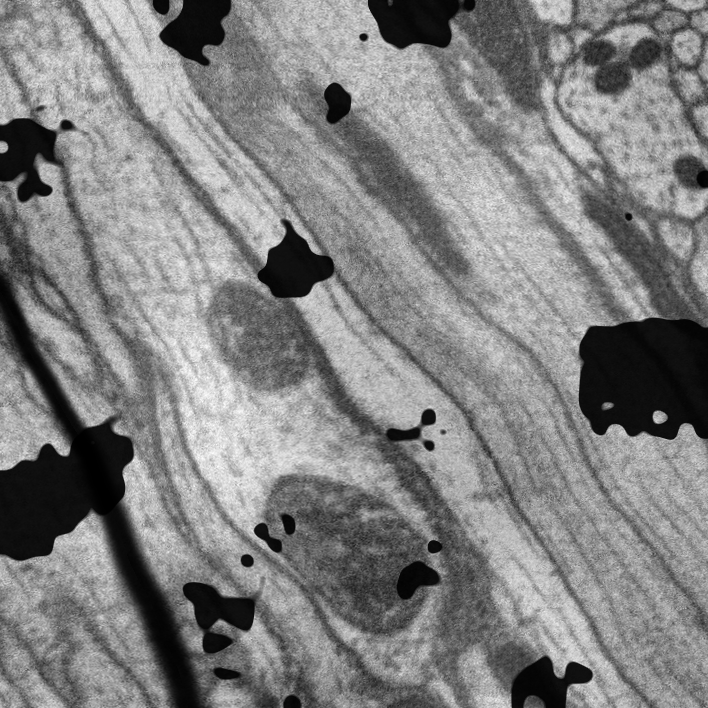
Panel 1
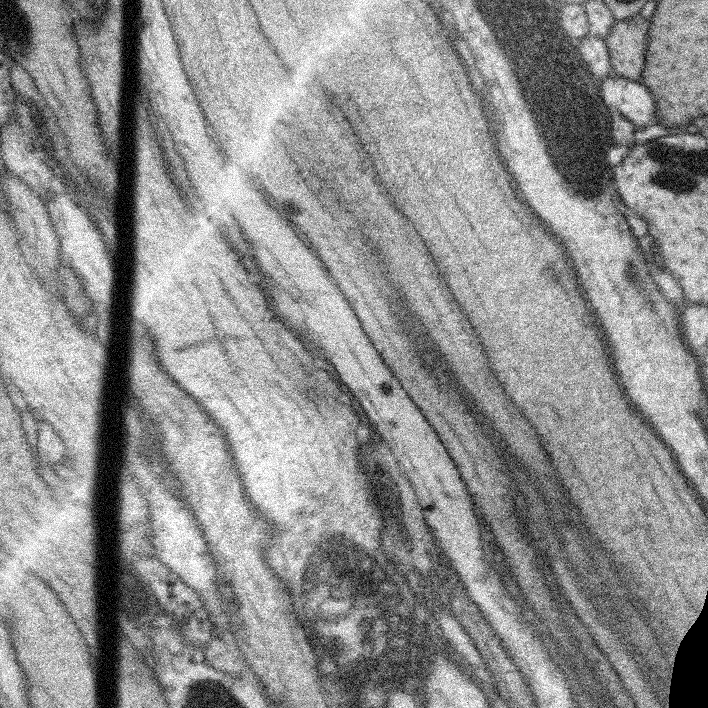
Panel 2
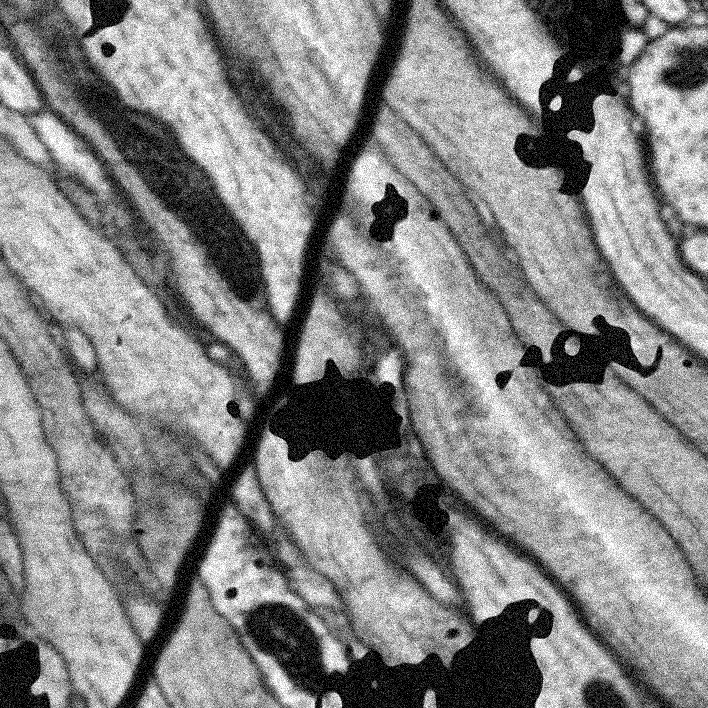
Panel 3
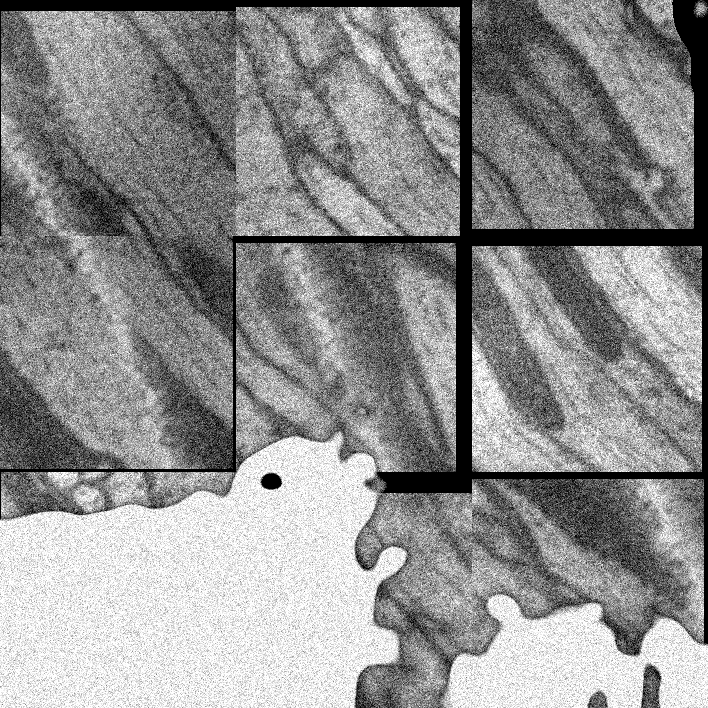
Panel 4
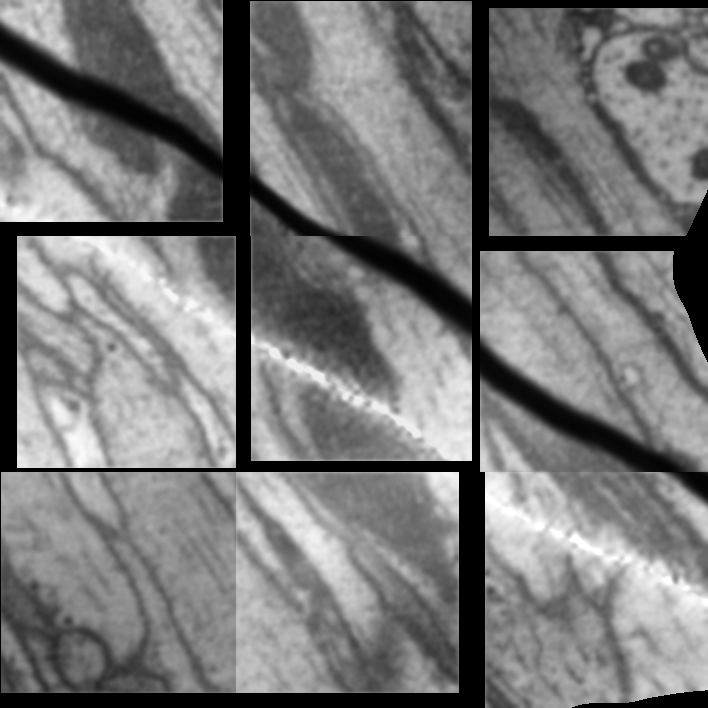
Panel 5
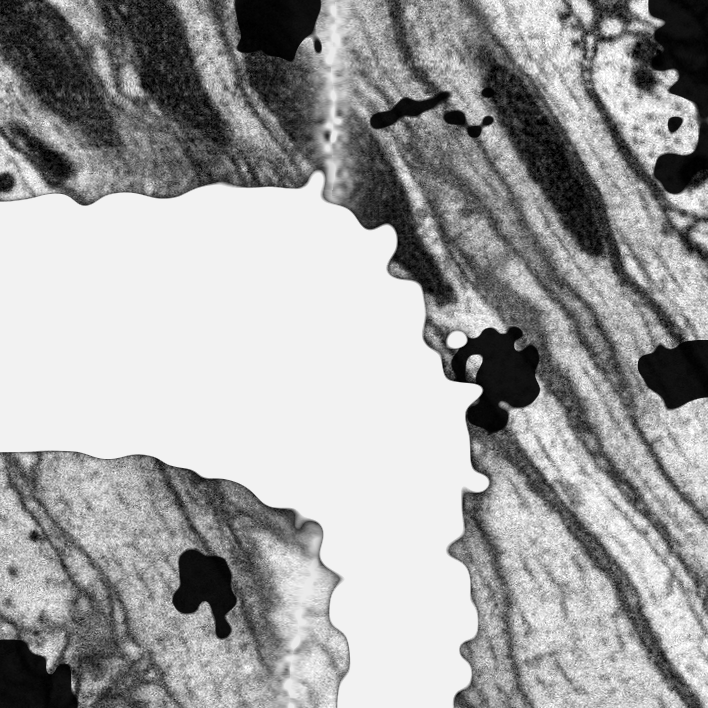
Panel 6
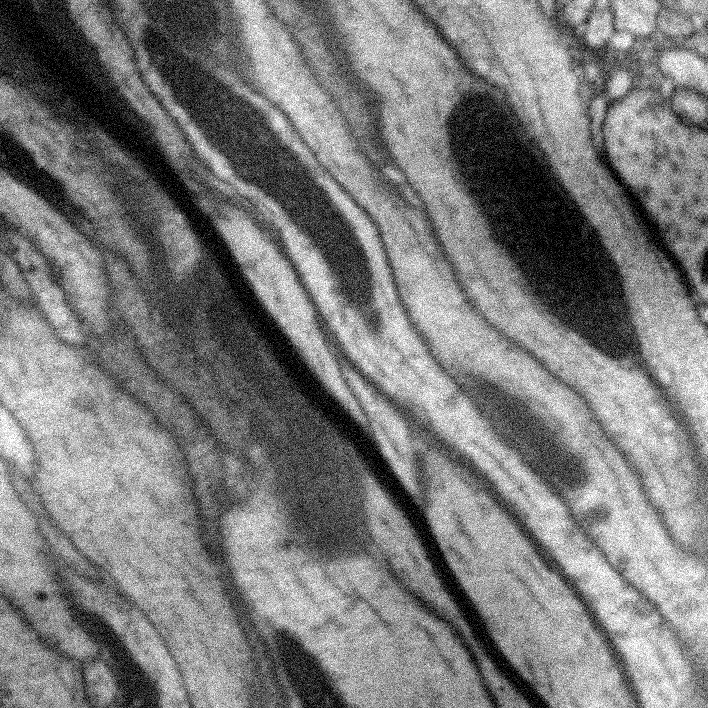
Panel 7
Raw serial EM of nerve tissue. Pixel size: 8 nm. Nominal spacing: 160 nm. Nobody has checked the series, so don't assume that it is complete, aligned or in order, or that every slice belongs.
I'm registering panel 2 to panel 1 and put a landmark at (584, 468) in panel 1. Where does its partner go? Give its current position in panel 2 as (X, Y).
(603, 573)

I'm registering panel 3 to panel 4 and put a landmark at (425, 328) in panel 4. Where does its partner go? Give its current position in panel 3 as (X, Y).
(405, 486)

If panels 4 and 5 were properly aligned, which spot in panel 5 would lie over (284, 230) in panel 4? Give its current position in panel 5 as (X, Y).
(63, 551)

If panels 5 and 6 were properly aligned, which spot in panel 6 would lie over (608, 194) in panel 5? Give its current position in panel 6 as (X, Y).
(600, 184)

